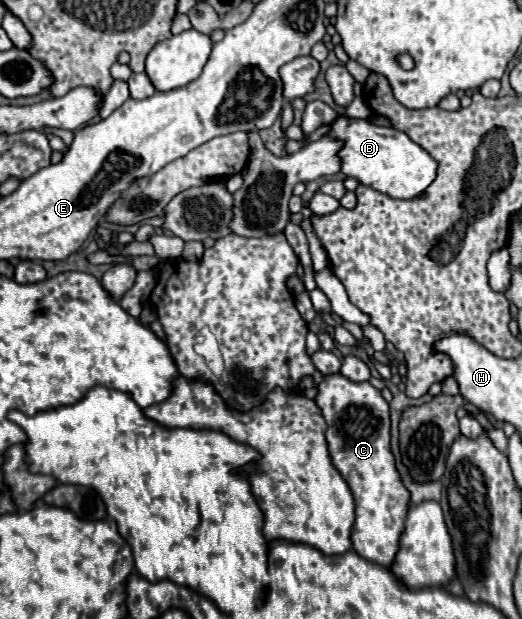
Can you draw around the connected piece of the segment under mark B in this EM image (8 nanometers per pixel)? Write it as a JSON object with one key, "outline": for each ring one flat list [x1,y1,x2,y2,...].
{"outline":[[338,114,328,126,330,130,326,136,334,136,334,140,344,142,342,152,338,152,342,160,342,174,356,178,364,186,392,198,416,198,436,178,438,164,432,156,396,128,382,128,368,120,348,118,346,114]]}

